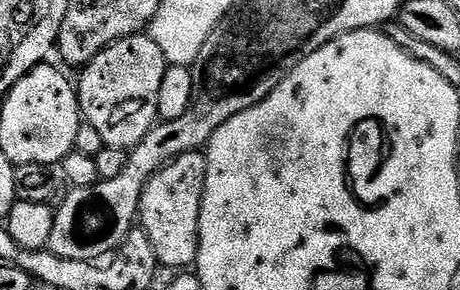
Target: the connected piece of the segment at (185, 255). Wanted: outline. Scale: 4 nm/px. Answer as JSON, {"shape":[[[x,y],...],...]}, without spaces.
{"shape":[[[204,152],[184,153],[179,155],[167,167],[163,167],[147,183],[141,196],[141,211],[139,214],[140,228],[144,229],[147,239],[151,239],[151,247],[155,247],[155,255],[162,266],[173,271],[185,271],[197,260],[199,247],[199,219],[201,218],[201,204],[203,191],[207,179],[207,157]]]}

